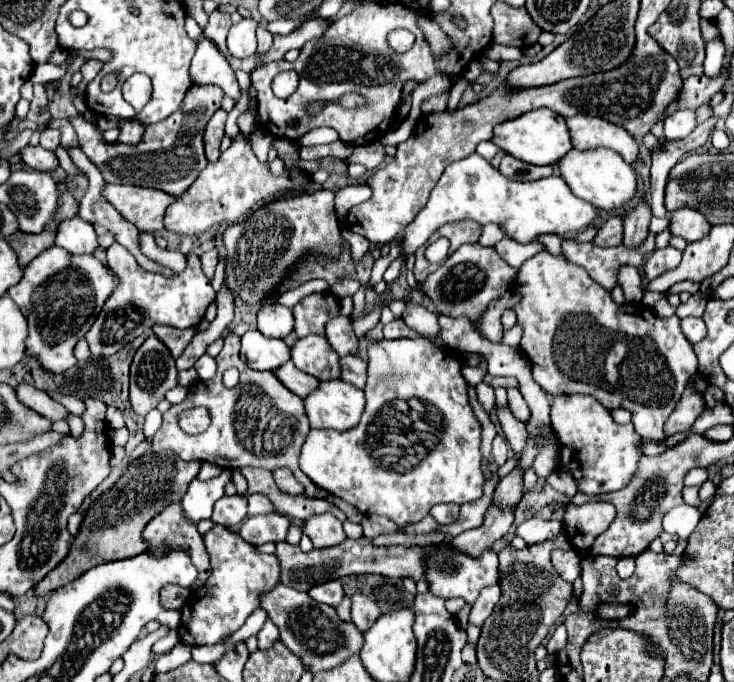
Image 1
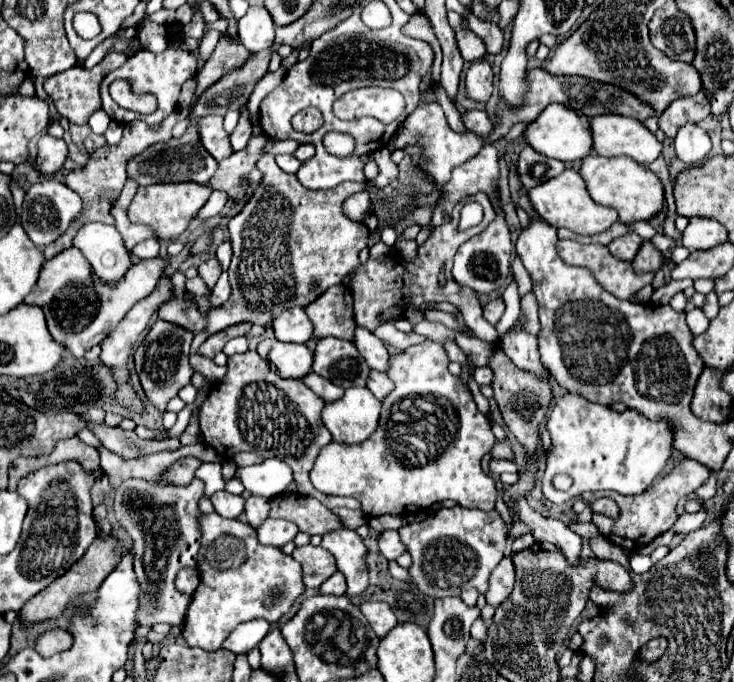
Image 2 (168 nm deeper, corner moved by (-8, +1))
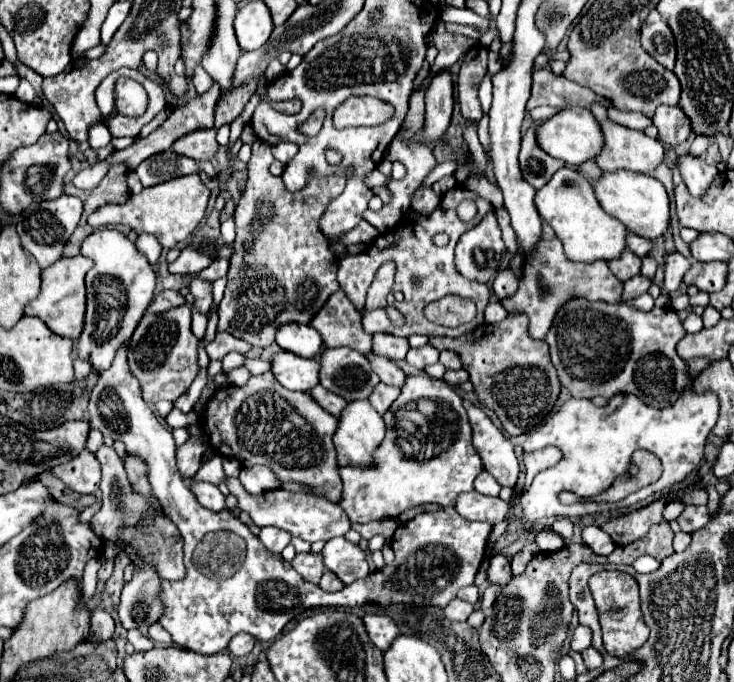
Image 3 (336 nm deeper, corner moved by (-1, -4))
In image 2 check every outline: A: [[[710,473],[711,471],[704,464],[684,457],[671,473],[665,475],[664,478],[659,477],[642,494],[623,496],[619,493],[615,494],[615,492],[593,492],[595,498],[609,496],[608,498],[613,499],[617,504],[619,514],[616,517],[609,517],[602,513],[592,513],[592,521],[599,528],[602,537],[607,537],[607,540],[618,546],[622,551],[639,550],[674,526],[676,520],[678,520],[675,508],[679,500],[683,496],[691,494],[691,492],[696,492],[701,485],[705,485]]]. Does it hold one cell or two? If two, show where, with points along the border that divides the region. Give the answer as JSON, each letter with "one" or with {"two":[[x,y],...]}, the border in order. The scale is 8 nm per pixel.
{"A":"one"}

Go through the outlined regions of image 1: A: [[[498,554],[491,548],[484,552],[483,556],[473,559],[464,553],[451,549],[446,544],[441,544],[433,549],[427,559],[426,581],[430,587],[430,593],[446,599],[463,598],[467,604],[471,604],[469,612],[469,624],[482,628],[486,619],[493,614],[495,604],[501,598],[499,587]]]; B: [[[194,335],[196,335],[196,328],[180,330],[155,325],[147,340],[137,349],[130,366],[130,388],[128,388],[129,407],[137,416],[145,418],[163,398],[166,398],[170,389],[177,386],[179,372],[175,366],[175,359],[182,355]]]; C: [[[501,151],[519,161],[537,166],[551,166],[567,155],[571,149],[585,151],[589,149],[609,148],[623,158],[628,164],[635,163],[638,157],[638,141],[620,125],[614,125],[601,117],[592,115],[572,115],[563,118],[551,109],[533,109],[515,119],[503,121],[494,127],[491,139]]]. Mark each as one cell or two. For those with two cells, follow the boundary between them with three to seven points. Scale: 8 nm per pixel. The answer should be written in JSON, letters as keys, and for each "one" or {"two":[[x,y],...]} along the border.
{"A":{"two":[[497,584],[486,586],[471,604]]},"B":{"two":[[151,333],[166,347],[174,359]]},"C":{"two":[[565,118],[566,129],[574,148]]}}

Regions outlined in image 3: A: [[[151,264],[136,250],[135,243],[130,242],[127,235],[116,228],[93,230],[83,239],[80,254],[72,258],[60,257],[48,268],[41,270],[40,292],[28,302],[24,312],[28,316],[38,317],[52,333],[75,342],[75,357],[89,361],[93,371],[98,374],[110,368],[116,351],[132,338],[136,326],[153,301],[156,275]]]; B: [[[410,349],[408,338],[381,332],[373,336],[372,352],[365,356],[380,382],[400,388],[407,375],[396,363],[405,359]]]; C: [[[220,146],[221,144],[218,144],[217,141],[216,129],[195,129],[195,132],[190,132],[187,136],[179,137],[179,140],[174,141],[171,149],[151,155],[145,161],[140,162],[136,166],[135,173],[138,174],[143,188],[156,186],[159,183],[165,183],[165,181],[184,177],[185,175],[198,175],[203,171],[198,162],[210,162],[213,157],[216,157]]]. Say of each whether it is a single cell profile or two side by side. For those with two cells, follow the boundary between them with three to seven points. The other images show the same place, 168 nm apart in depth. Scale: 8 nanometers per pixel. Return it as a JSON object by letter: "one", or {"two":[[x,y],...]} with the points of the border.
{"A":{"two":[[80,254],[85,256],[90,264],[84,277],[86,292],[84,323],[76,341]]},"B":{"two":[[372,352],[376,352],[396,362]]},"C":{"two":[[171,149],[189,156],[197,162]]}}

